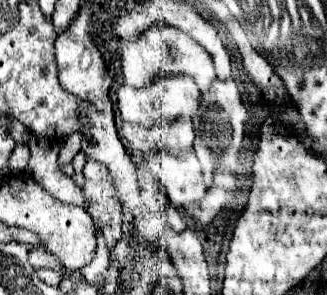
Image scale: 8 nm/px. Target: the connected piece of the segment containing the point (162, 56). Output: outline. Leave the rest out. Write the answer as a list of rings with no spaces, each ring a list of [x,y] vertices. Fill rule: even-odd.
[[[164,22],[152,24],[150,28],[142,30],[142,34],[134,40],[116,40],[116,52],[122,60],[122,76],[134,88],[152,84],[162,70],[182,72],[182,74],[192,76],[196,80],[196,84],[200,86],[200,90],[206,90],[212,84],[212,80],[216,78],[212,56],[198,42],[194,42],[188,34],[168,26]]]

